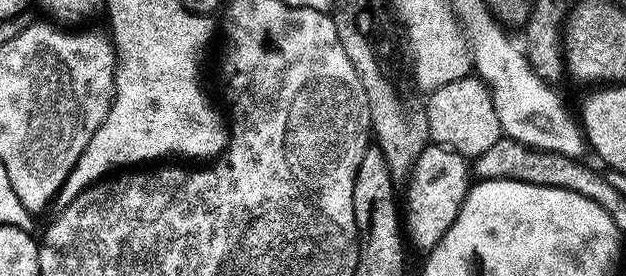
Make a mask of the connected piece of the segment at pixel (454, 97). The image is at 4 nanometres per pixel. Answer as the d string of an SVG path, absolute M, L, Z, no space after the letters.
M479 77L454 81L431 92L426 106L430 117L432 143L437 147L449 147L469 161L475 161L489 149L494 149L494 145L498 145L502 137L491 89Z

